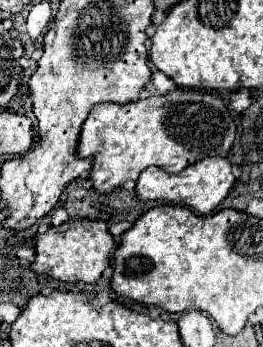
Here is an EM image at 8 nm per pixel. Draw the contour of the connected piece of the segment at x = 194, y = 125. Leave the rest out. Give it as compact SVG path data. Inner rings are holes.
M177 88L163 96L149 96L145 100L129 102L129 104L97 104L91 108L89 118L83 124L81 138L79 138L79 156L95 156L93 168L91 168L91 180L95 190L109 192L113 188L119 188L127 180L137 180L139 174L149 166L161 166L171 174L181 172L183 168L195 164L197 160L205 156L227 156L235 140L235 122L231 116L231 110L223 98L217 98L209 92L201 90L183 90Z

